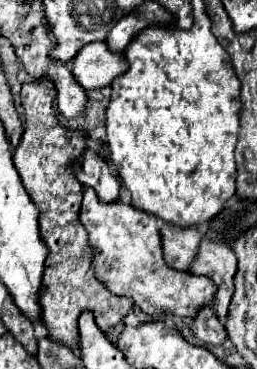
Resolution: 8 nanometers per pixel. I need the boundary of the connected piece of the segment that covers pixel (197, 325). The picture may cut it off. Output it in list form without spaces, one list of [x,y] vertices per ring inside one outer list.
[[[210,305],[202,307],[196,313],[196,317],[192,319],[190,331],[196,339],[200,339],[206,345],[222,345],[226,339],[226,329]]]

